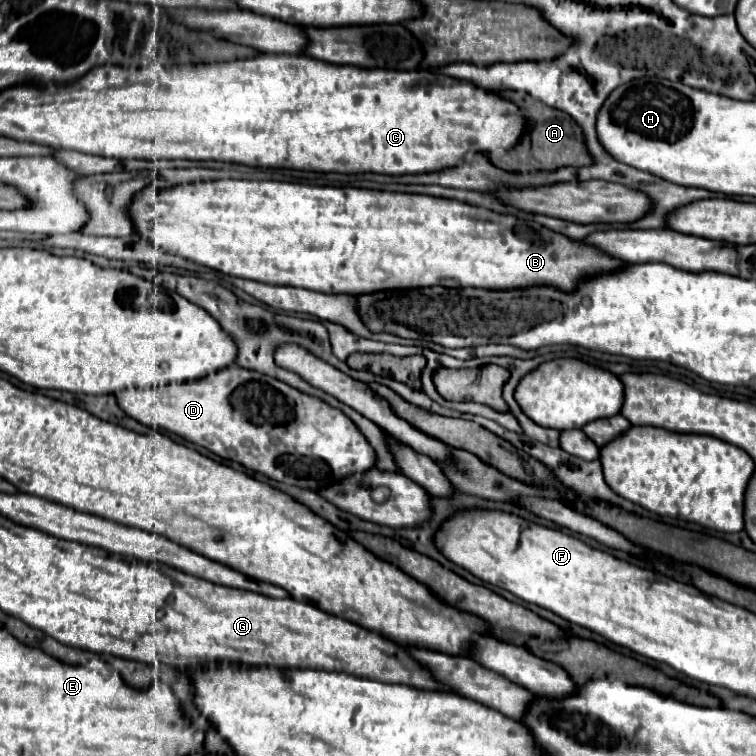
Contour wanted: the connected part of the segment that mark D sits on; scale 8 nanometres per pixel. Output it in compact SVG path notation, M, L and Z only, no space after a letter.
M236 365L216 371L216 375L208 375L208 379L198 379L192 383L170 383L164 387L120 391L116 399L120 399L120 407L128 411L128 417L136 419L138 423L170 431L222 459L230 459L246 469L258 471L268 479L312 491L328 487L346 475L366 471L374 467L376 461L376 455L364 435L340 409L334 409L316 397L304 395L302 391L296 391L278 379Z

